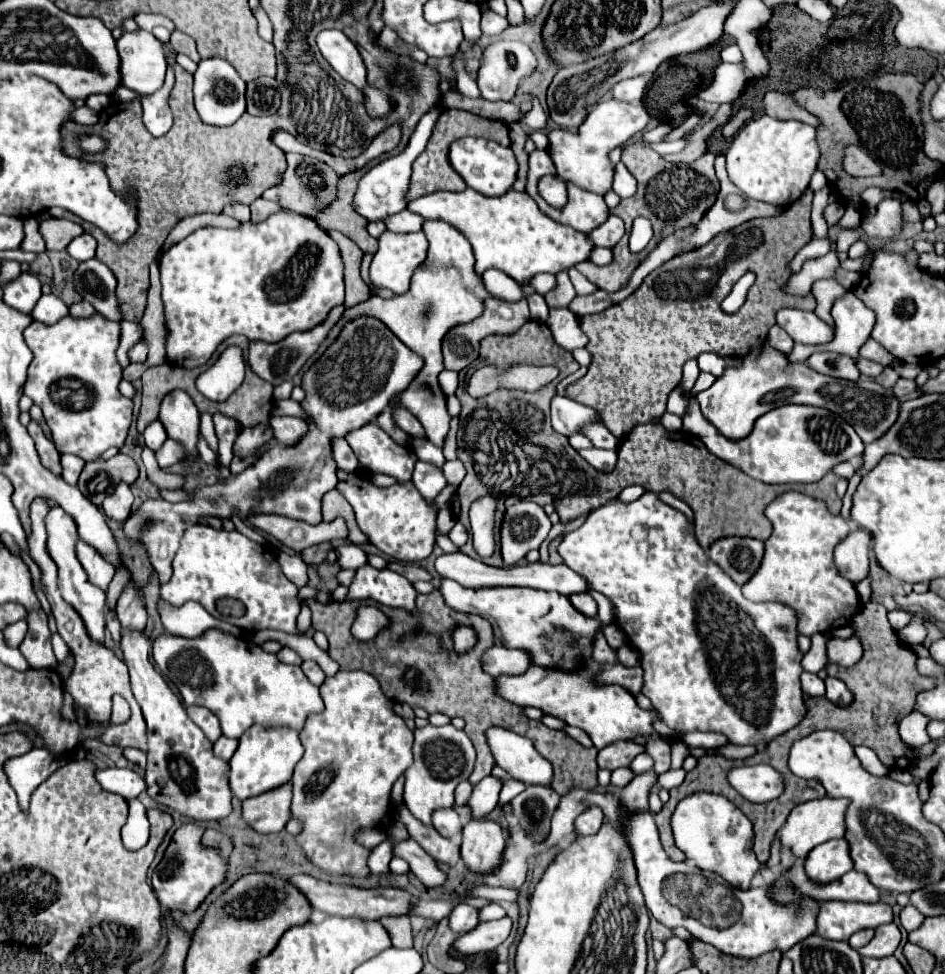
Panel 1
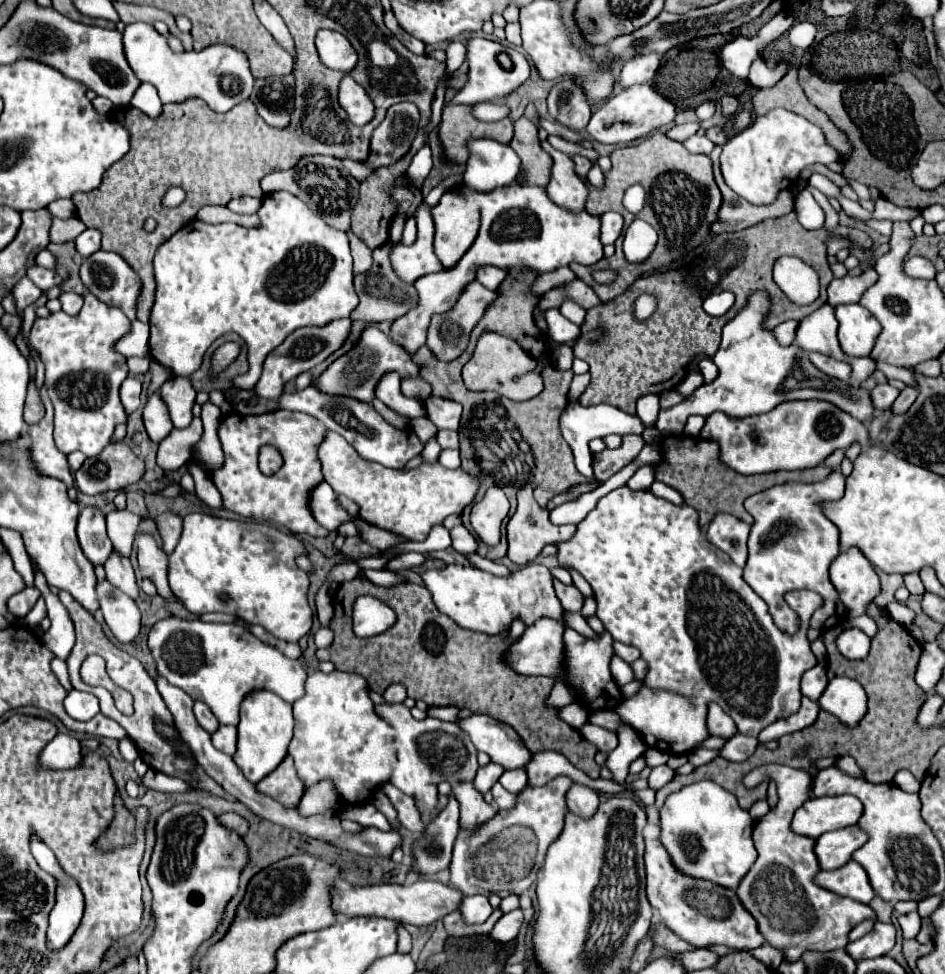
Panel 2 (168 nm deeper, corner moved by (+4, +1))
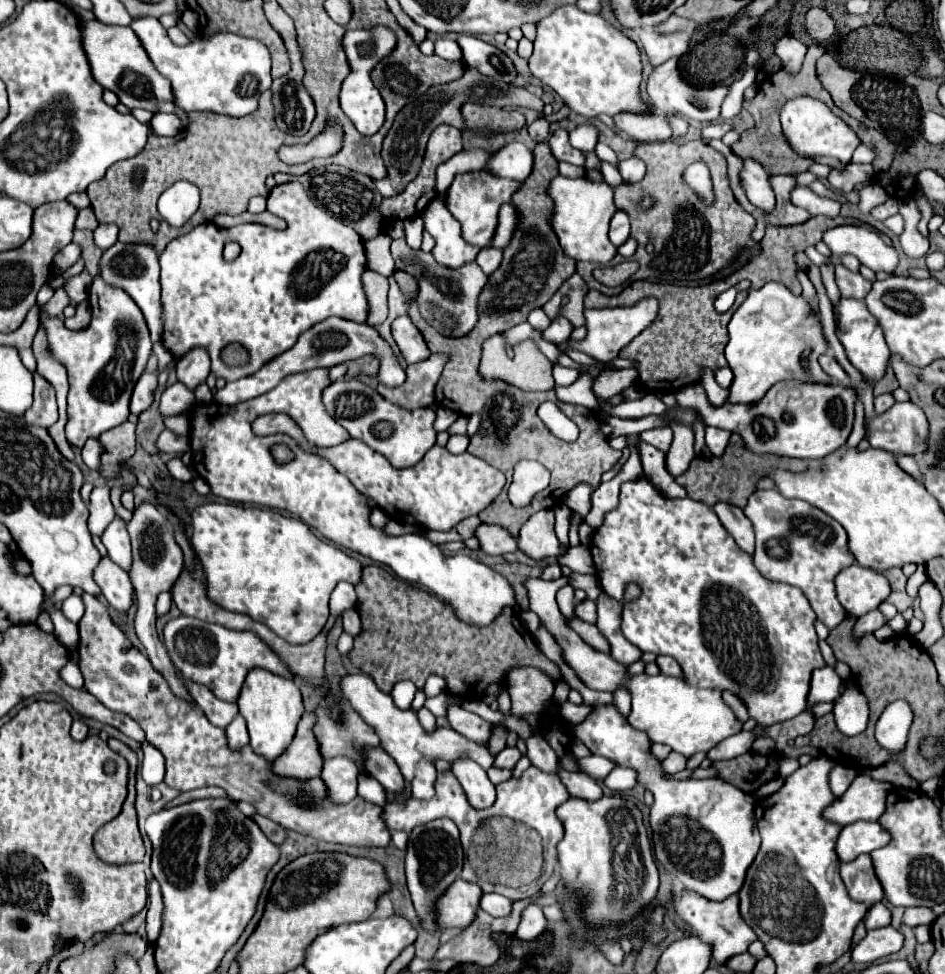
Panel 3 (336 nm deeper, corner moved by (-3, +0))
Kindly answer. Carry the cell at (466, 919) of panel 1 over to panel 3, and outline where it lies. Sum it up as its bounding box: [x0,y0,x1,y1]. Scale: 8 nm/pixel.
[480,893,512,917]

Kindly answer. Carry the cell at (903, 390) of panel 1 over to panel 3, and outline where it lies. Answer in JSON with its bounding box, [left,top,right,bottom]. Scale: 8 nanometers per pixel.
[874,393,894,415]

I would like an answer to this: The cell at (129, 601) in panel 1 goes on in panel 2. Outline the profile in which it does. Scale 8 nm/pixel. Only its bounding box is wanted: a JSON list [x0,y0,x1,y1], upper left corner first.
[105,554,139,600]

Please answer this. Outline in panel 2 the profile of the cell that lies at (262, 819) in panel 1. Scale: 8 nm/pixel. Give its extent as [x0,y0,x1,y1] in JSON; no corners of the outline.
[255,756,303,810]

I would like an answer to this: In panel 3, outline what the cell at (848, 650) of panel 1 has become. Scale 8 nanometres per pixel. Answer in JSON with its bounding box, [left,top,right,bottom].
[854,609,886,637]

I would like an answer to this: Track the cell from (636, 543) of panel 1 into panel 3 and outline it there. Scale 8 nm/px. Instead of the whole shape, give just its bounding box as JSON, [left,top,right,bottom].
[590,477,826,727]

